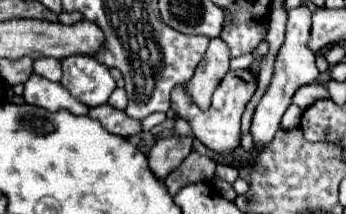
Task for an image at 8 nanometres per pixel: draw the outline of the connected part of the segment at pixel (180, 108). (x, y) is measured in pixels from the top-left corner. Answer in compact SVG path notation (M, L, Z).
M229 71L223 79L223 85L215 91L213 105L209 111L201 111L189 97L183 93L183 85L179 85L171 93L171 109L175 111L175 117L181 117L189 123L195 139L199 139L207 149L215 153L231 153L241 145L241 115L245 111L245 105L255 93L255 77L251 71Z

